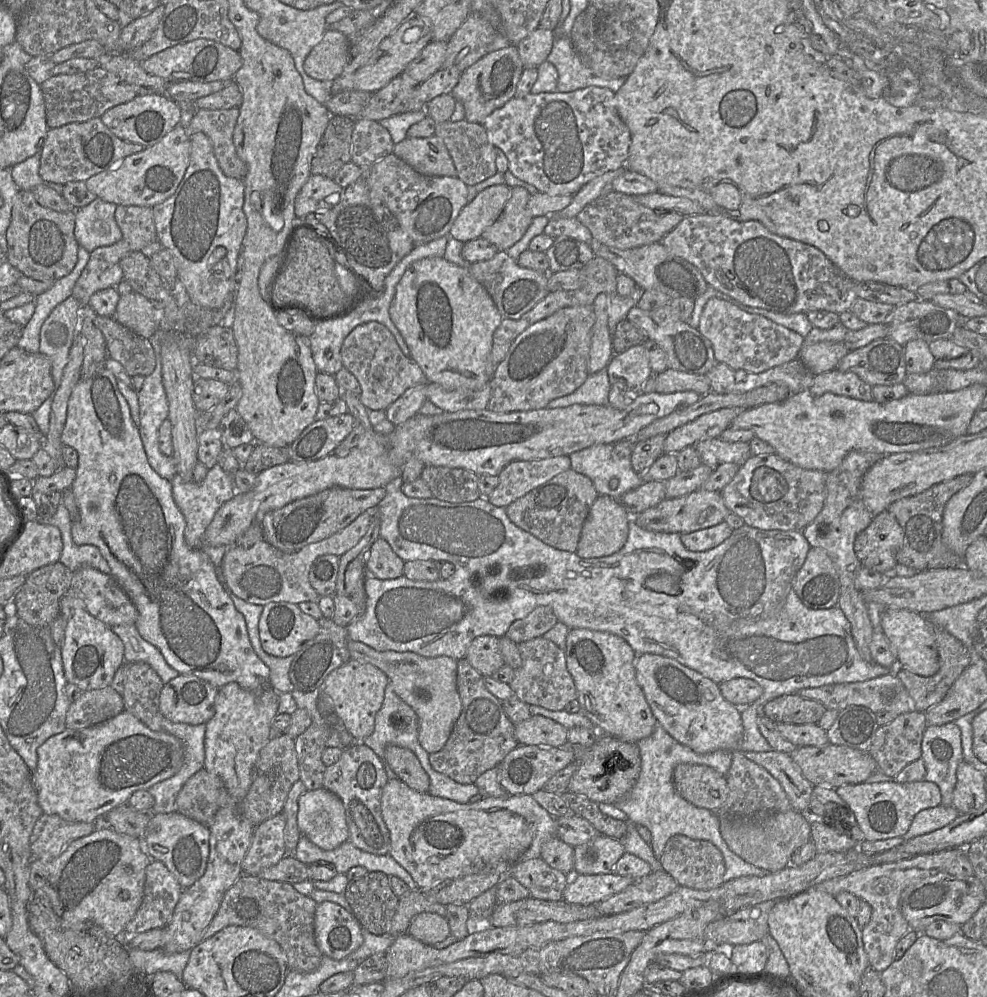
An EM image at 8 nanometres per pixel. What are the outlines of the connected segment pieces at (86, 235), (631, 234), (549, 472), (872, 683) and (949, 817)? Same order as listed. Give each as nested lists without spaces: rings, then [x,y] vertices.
[[[96,198],[75,211],[75,238],[89,253],[98,247],[110,246],[122,238],[114,217],[116,207],[113,203]]]
[[[611,191],[587,204],[576,217],[600,243],[625,250],[661,242],[684,218],[674,211],[652,210],[637,201],[634,196]]]
[[[567,455],[511,462],[498,475],[499,484],[485,498],[494,506],[506,508],[518,498],[570,468],[571,460]]]
[[[890,672],[862,682],[840,683],[825,685],[817,688],[804,688],[797,694],[803,698],[808,698],[821,702],[826,709],[840,711],[850,705],[860,705],[869,708],[872,712],[891,711],[896,714],[902,714],[913,710],[913,703],[905,686],[894,673]]]
[[[939,805],[918,812],[902,840],[908,841],[914,837],[941,829],[957,819],[961,813],[953,806]]]

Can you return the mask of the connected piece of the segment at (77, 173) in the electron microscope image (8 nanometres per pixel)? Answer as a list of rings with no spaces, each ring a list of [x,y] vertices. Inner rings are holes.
[[[99,118],[48,128],[40,158],[39,175],[44,183],[64,185],[73,181],[86,181],[90,177],[117,166],[125,157],[146,147],[118,138]]]

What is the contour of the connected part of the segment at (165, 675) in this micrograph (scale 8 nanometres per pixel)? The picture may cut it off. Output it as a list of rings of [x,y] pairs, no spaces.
[[[115,625],[111,627],[111,630],[124,645],[125,663],[144,662],[149,664],[159,675],[163,684],[180,675],[165,661],[160,651],[139,634],[135,625]]]

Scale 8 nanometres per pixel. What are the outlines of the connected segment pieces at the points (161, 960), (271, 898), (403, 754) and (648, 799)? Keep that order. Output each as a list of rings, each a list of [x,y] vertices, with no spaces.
[[[129,949],[128,954],[137,973],[152,977],[157,972],[170,972],[180,981],[182,981],[182,973],[190,957],[188,950],[167,954],[161,949],[151,951]]]
[[[241,875],[224,894],[217,913],[201,937],[201,942],[227,926],[250,927],[280,945],[287,957],[288,971],[311,973],[319,968],[323,956],[314,934],[317,905],[310,896],[298,893],[289,883]]]
[[[388,745],[385,749],[384,763],[413,790],[428,793],[430,779],[417,756],[409,749]]]
[[[660,725],[655,727],[649,737],[639,740],[637,745],[640,752],[641,769],[636,784],[626,796],[616,803],[598,804],[602,813],[646,827],[651,833],[650,846],[658,859],[661,858],[665,845],[671,837],[683,835],[691,839],[710,841],[720,850],[725,864],[724,882],[743,876],[765,876],[770,873],[736,855],[728,847],[720,833],[721,819],[717,813],[689,803],[678,794],[673,784],[675,767],[686,763],[706,765],[726,777],[731,766],[732,752],[717,750],[711,753],[698,754],[676,741]]]

